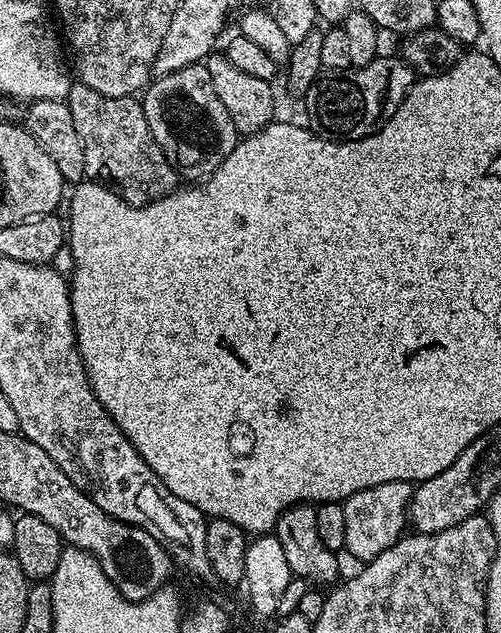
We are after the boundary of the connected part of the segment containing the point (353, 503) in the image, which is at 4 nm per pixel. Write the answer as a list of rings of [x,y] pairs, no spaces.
[[[407,480],[384,482],[382,486],[372,486],[360,490],[350,499],[343,501],[346,514],[346,542],[344,548],[354,559],[367,562],[378,558],[390,546],[405,535],[408,524],[408,503],[412,500],[413,485]]]

